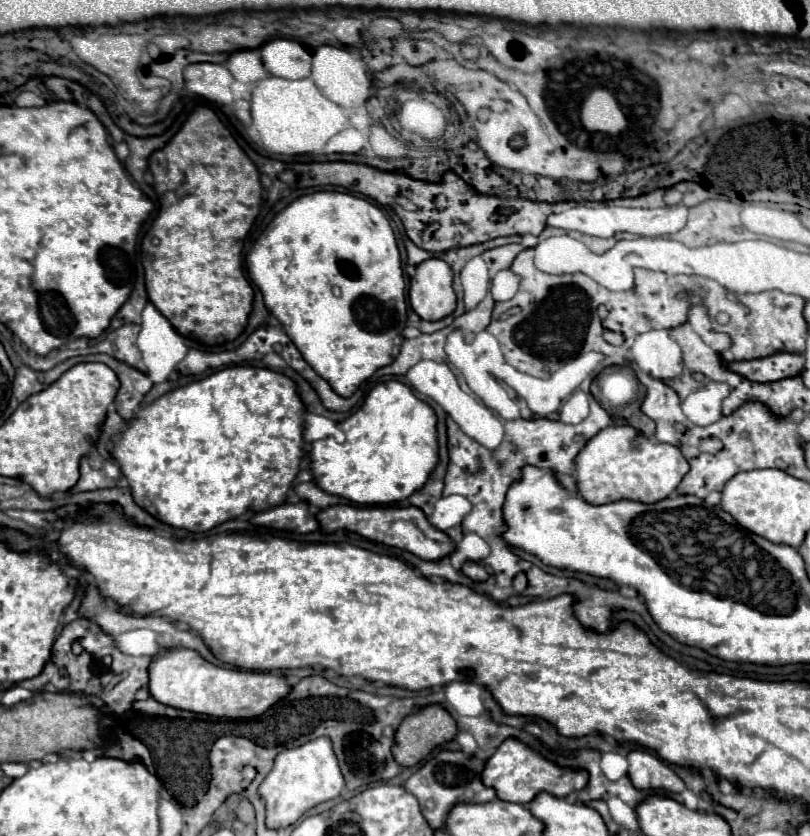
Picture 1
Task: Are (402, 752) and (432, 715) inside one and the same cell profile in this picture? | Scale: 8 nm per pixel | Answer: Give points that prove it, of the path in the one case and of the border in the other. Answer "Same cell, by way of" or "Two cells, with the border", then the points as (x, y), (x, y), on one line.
Same cell, by way of (424, 737)

